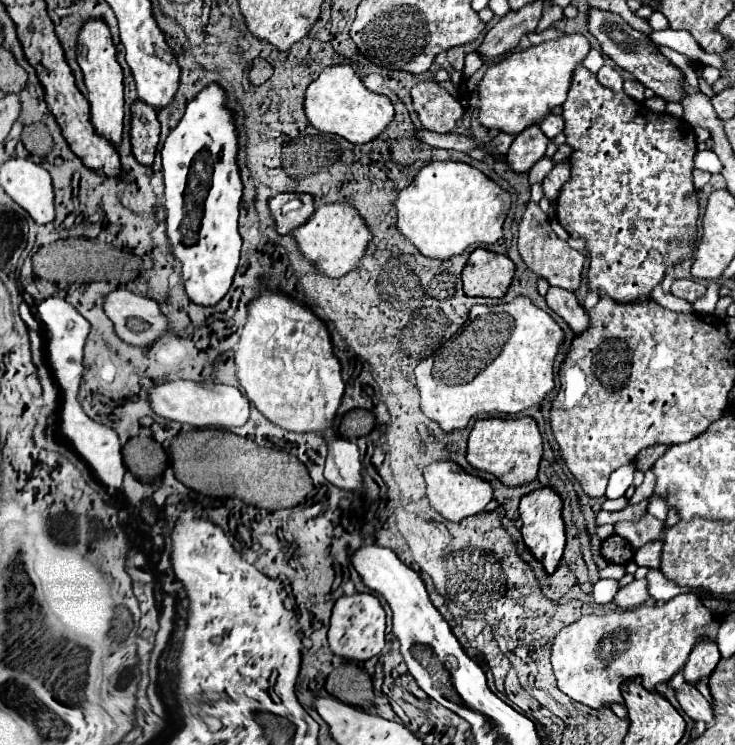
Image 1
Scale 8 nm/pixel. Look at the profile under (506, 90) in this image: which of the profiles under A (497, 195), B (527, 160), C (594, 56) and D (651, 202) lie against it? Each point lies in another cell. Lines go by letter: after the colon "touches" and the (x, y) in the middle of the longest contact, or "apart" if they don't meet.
A: apart
B: touches (526, 128)
C: touches (586, 55)
D: touches (570, 82)

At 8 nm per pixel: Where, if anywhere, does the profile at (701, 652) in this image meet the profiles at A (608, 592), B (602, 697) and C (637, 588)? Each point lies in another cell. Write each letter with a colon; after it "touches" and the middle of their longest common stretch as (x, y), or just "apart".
A: apart
B: touches (694, 645)
C: apart

